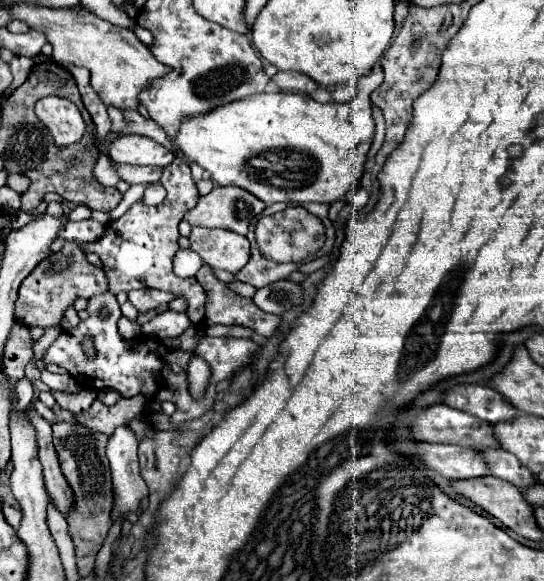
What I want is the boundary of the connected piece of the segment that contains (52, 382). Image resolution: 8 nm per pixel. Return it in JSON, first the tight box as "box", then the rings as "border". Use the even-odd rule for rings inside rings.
{"box":[40,369,80,393],"border":[[[42,369],[40,371],[40,381],[44,385],[48,385],[50,389],[56,389],[56,391],[64,391],[64,393],[76,393],[76,391],[80,391],[78,383],[70,375],[56,375],[56,373],[50,373],[50,371]]]}

